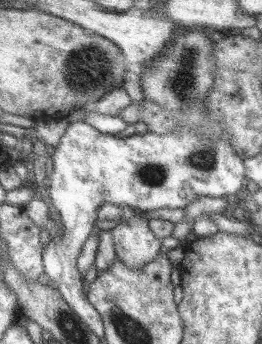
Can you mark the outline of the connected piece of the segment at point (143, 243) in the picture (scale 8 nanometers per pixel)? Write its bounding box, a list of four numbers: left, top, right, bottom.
[109,208,164,268]

